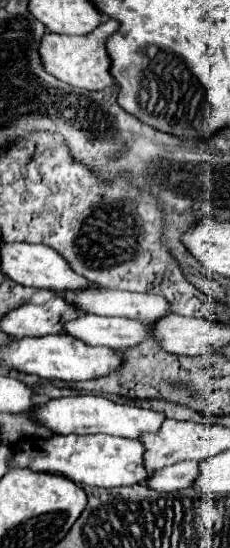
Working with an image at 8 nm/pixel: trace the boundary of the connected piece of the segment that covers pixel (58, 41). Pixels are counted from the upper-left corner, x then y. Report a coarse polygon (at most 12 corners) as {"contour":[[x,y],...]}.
{"contour":[[107,19],[89,35],[43,35],[39,57],[55,79],[101,91],[115,81]]}

